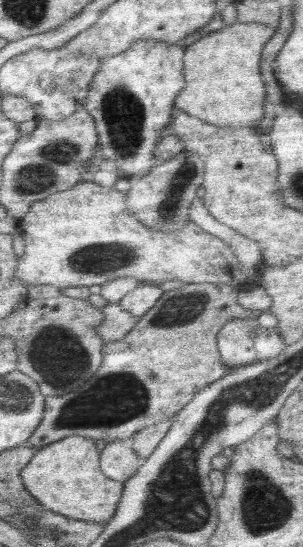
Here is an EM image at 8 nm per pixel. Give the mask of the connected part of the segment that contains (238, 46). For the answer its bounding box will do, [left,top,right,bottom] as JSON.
[176,23,277,127]

